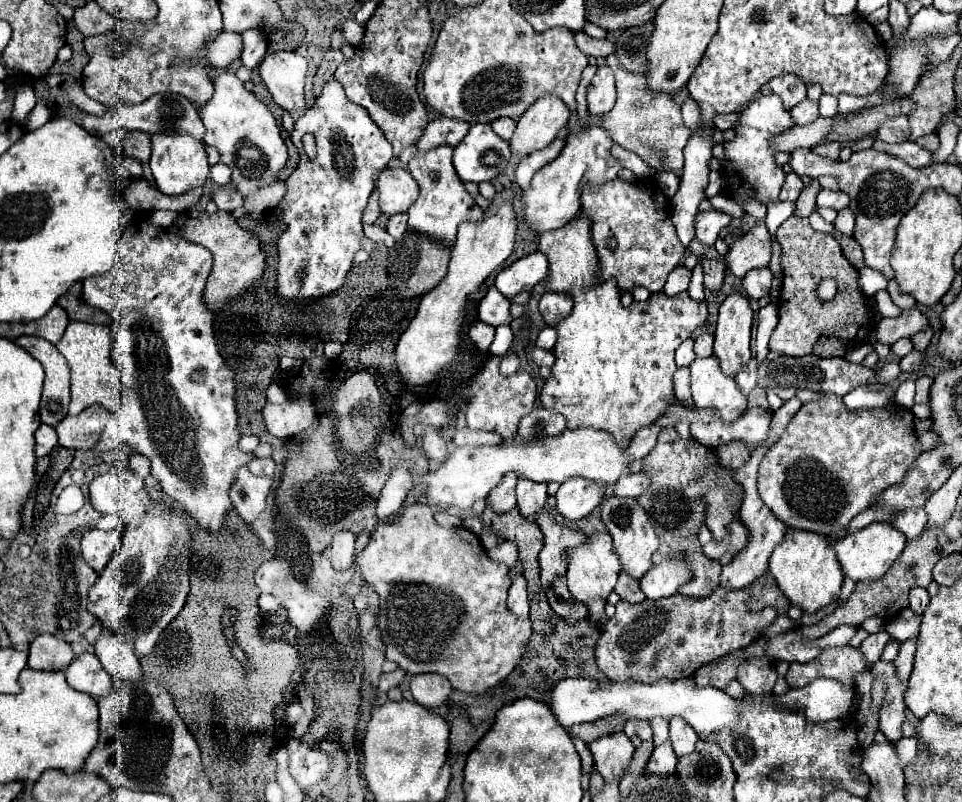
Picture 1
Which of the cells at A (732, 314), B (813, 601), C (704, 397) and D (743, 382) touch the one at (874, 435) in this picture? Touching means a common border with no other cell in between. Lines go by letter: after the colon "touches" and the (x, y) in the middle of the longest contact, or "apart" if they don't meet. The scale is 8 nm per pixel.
A: apart
B: touches (808, 530)
C: apart
D: apart

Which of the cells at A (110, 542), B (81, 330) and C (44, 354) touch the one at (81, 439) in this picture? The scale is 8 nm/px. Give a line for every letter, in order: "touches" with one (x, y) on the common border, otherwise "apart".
A: apart
B: touches (89, 406)
C: touches (61, 421)

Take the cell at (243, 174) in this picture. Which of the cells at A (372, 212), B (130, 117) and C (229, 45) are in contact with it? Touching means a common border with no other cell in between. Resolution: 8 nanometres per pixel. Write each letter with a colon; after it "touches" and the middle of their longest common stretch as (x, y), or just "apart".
A: apart
B: touches (202, 122)
C: touches (220, 70)

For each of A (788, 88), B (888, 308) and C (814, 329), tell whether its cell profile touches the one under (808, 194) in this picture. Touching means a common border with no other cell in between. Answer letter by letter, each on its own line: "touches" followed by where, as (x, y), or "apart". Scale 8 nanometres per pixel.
A: apart
B: apart
C: touches (800, 216)

